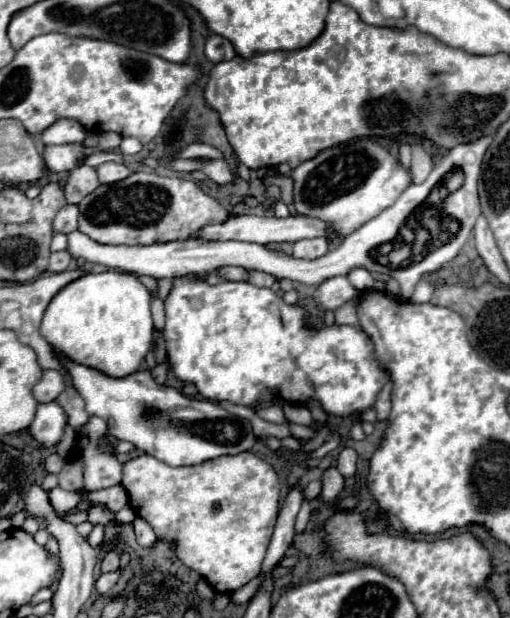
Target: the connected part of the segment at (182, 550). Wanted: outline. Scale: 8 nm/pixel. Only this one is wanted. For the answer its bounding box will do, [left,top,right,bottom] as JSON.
[121,453,279,591]

